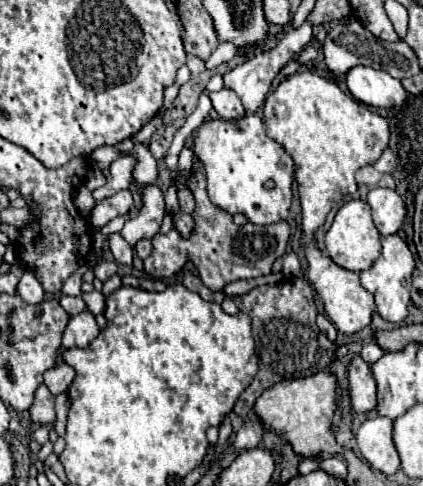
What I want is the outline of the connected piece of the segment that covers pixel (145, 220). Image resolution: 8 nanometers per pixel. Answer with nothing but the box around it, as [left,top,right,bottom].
[122,184,166,246]

